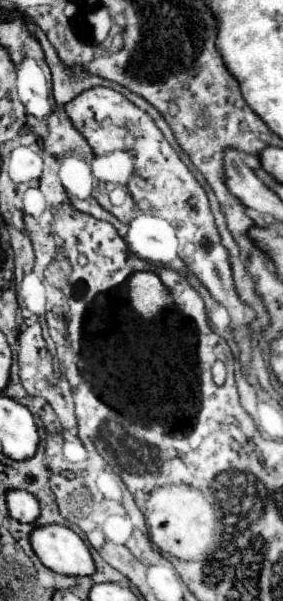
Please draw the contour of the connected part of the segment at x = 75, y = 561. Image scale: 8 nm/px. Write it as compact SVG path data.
M34 526L30 532L30 544L40 562L58 574L86 576L94 572L94 560L88 546L68 526Z

